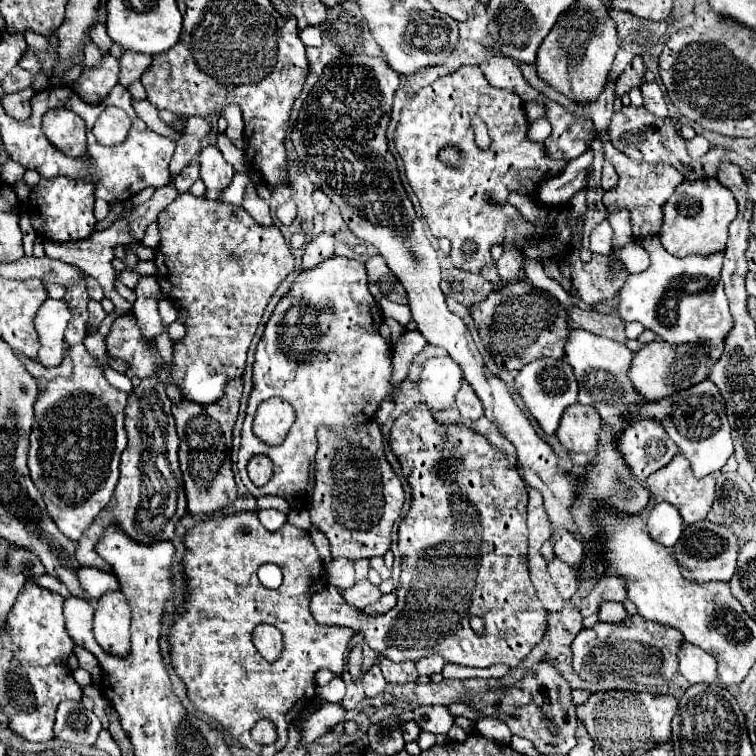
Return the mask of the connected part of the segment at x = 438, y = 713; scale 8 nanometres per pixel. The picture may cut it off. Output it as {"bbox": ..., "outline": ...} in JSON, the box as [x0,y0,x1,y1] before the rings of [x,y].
{"bbox":[414,706,454,734],"outline":[[[416,706],[414,722],[420,726],[420,730],[432,734],[446,734],[454,724],[454,716],[450,716],[446,706]]]}

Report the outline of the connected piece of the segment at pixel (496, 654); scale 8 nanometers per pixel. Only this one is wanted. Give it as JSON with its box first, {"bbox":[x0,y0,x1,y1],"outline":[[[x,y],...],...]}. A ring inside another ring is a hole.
{"bbox":[310,404,548,668],"outline":[[[426,404],[414,406],[392,424],[390,448],[396,454],[402,474],[412,488],[410,510],[398,528],[402,556],[400,588],[396,592],[398,604],[386,614],[368,616],[362,610],[348,606],[348,602],[344,602],[340,596],[340,590],[328,584],[324,590],[312,596],[310,608],[314,618],[320,624],[350,626],[366,638],[374,652],[388,656],[394,662],[416,662],[422,656],[440,654],[446,662],[472,668],[488,668],[494,664],[518,666],[528,656],[532,646],[546,634],[548,612],[538,600],[528,574],[528,490],[516,472],[516,462],[490,446],[486,438],[476,434],[472,428],[440,424],[430,414]],[[472,616],[480,616],[484,620],[484,634],[476,634],[470,628]]]}

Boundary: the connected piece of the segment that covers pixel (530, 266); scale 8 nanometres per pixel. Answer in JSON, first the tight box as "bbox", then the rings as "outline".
{"bbox":[526,260,572,308],"outline":[[[526,260],[526,274],[528,274],[528,278],[530,278],[530,282],[532,282],[534,286],[538,286],[538,288],[542,288],[542,290],[552,292],[552,294],[554,294],[554,296],[556,296],[556,298],[558,298],[566,308],[570,308],[570,306],[572,306],[568,292],[566,292],[558,282],[550,280],[550,278],[544,274],[544,270],[542,270],[542,264],[540,264],[540,262]]]}

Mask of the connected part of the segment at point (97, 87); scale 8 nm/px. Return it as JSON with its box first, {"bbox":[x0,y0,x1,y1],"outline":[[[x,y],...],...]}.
{"bbox":[72,54,120,104],"outline":[[[104,54],[100,66],[92,66],[92,70],[84,70],[82,76],[72,84],[72,88],[80,94],[80,98],[88,104],[100,104],[112,86],[118,82],[120,64],[112,54]]]}

